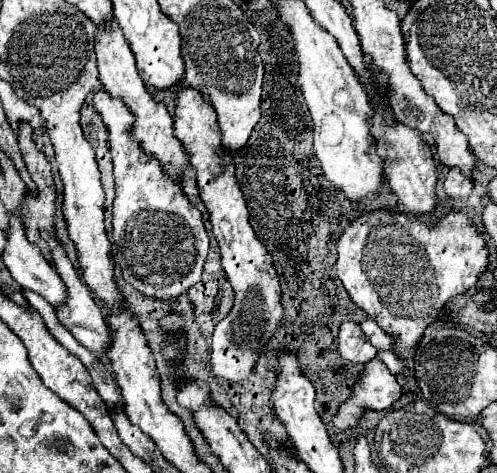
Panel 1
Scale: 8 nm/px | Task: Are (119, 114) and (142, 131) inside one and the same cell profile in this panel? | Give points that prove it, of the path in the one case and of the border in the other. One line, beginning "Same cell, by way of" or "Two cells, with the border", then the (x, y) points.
Two cells, with the border (105, 91), (111, 97), (121, 99), (127, 106), (127, 109), (134, 115), (134, 125), (130, 134), (141, 146), (143, 153), (154, 157)

